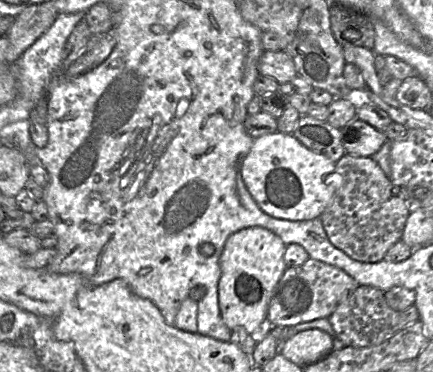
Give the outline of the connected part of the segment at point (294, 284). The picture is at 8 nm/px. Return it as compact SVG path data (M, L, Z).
M309 258L299 266L287 267L268 305L266 321L272 327L286 327L328 318L344 296L359 285L342 269Z

